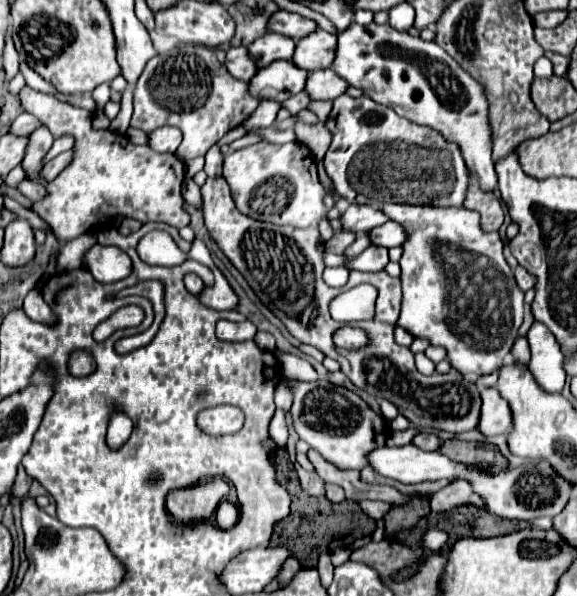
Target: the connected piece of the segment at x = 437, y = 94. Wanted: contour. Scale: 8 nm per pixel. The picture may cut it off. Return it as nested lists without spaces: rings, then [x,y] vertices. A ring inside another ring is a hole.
[[[352,22],[346,30],[338,32],[338,46],[336,46],[336,56],[330,66],[342,80],[346,80],[350,86],[360,88],[366,96],[370,96],[374,102],[390,106],[398,116],[408,118],[410,122],[430,126],[438,130],[444,138],[450,142],[458,142],[462,156],[466,160],[466,166],[470,170],[470,176],[482,190],[494,190],[498,186],[498,178],[494,172],[494,162],[490,158],[492,152],[492,142],[490,142],[490,126],[488,126],[488,116],[486,116],[486,98],[482,92],[482,86],[466,74],[436,42],[424,42],[420,38],[414,38],[406,32],[398,32],[388,24],[368,24],[360,26]]]

